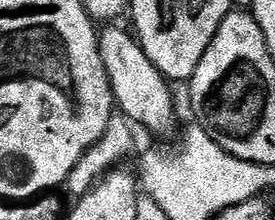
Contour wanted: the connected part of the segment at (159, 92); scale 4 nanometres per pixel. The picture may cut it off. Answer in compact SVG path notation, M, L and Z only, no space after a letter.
M112 28L101 29L98 34L100 55L102 56L104 71L108 74L108 83L112 86L112 97L115 105L118 107L119 113L127 118L129 123L135 124L137 127L139 127L138 125L145 126L152 134L166 133L176 122L175 116L172 115L173 87L170 85L168 79L162 76L162 72L158 72L158 68L154 68L150 56L146 56L146 52L140 46L139 41L129 31L128 35L124 30L108 29Z

